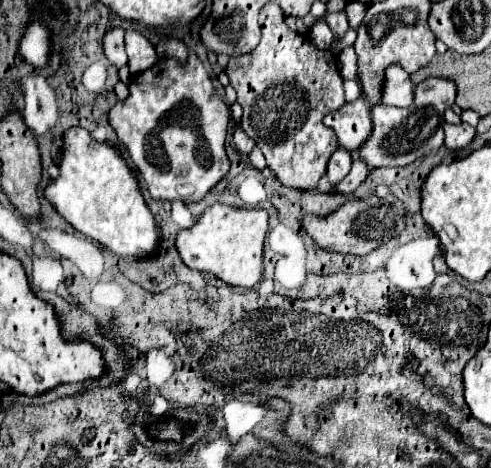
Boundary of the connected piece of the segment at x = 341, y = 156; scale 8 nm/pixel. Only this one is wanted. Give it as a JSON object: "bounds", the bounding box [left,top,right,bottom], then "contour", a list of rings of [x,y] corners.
{"bounds":[326,147,352,183],"contour":[[[338,147],[334,153],[332,153],[332,159],[328,161],[328,167],[326,167],[326,177],[330,183],[338,183],[340,179],[344,179],[348,175],[352,167],[352,157],[348,151],[344,151],[344,147]]]}

